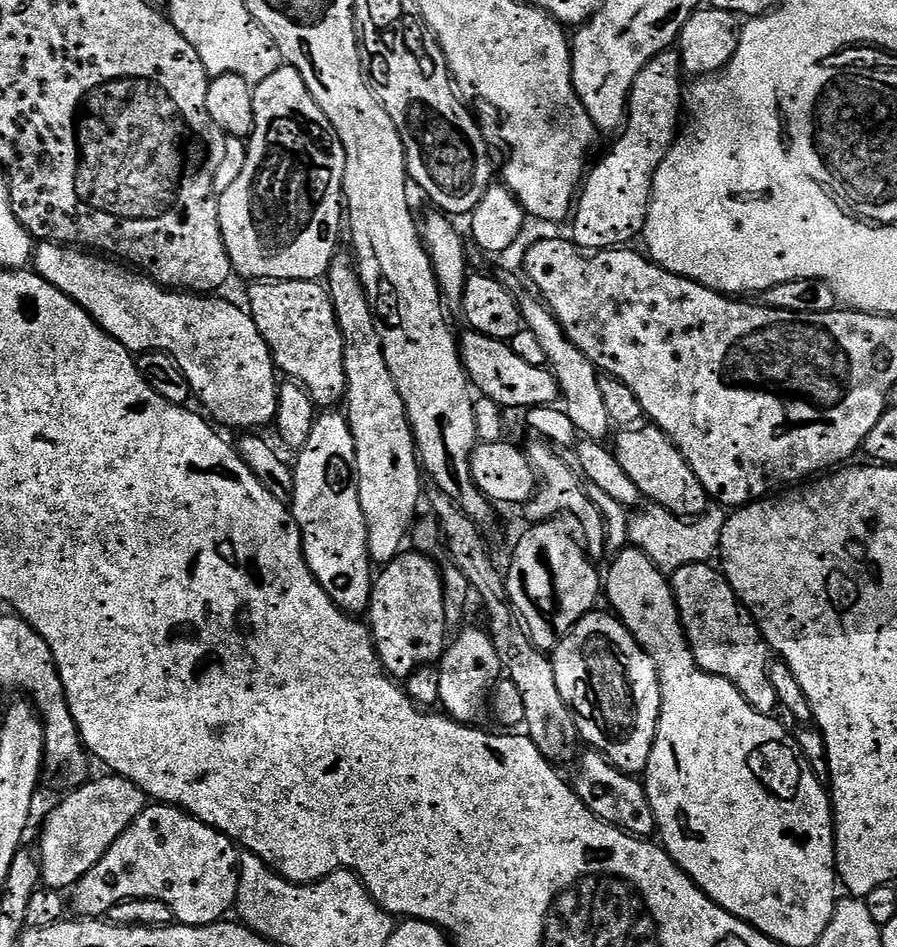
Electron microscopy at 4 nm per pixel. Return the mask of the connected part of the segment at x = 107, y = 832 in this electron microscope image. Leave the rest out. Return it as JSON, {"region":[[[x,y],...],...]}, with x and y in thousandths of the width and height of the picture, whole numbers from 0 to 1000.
{"region":[[[116,817],[113,824],[101,824],[81,831],[79,833],[81,836],[49,866],[49,875],[45,879],[42,903],[45,906],[45,923],[48,932],[55,938],[84,939],[85,932],[115,906],[118,898],[123,898],[123,893],[127,893],[127,889],[132,889],[135,881],[152,867],[154,860],[158,860],[162,855],[163,842],[161,835],[138,819]]]}

